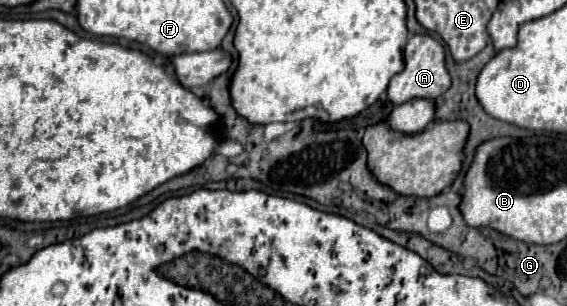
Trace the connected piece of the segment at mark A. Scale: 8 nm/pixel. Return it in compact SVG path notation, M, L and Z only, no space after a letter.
M414 35L404 49L404 71L390 79L386 89L388 99L394 105L402 105L410 99L438 99L450 87L450 75L444 67L444 47L430 35Z

